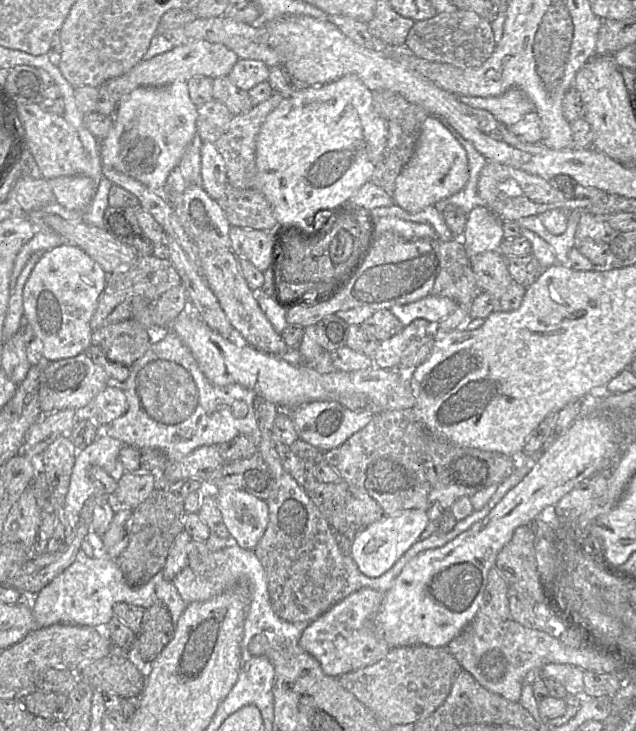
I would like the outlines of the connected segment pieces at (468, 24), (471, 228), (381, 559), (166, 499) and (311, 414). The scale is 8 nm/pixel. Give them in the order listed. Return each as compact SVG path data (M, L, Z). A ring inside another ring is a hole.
M458 8L451 13L437 13L430 19L416 21L404 45L425 60L467 69L481 66L492 55L496 44L489 20L473 11Z
M475 207L467 214L461 240L469 258L483 252L499 250L504 238L502 221L488 207Z
M410 509L410 510L405 510L401 513L398 513L396 515L393 516L387 516L384 515L380 520L374 522L373 524L369 525L367 528L365 528L363 531L361 531L359 534L357 534L351 542L351 546L350 546L350 553L349 554L345 554L345 555L350 555L352 557L352 559L354 560L354 562L356 563L359 571L361 573L363 573L364 575L368 576L368 577L379 577L381 575L383 575L385 572L387 572L404 554L405 552L417 541L420 540L420 535L421 533L424 531L424 529L426 528L426 526L429 524L430 522L430 516L427 512L423 511L423 510L419 510L419 509Z
M156 488L133 510L128 545L115 560L130 587L141 587L147 584L155 574L162 572L175 538L184 531L186 514L184 498L175 490L167 488Z
M313 401L293 409L291 415L299 438L322 452L327 452L342 445L354 433L365 427L379 412L381 411L371 408L361 411L350 410L336 401Z

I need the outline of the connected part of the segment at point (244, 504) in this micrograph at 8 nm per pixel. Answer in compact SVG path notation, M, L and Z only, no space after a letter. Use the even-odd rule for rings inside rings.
M235 488L213 492L230 537L241 548L254 550L269 521L266 500Z

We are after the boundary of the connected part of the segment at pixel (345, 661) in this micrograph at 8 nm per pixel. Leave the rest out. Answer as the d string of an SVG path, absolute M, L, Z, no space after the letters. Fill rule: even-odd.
M371 588L353 592L311 622L302 632L298 645L319 662L328 676L339 677L375 664L392 649L374 620L383 598L384 593Z

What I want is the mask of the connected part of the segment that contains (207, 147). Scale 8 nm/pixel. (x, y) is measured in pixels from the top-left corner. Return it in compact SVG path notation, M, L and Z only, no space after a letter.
M213 143L201 145L201 187L214 200L224 196L228 186L223 157Z

